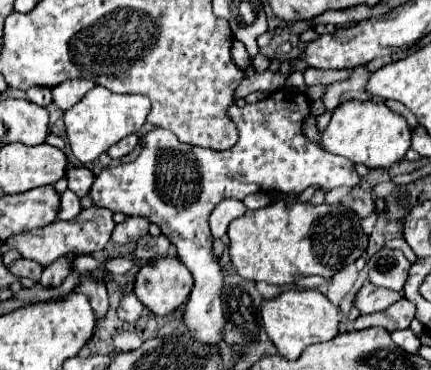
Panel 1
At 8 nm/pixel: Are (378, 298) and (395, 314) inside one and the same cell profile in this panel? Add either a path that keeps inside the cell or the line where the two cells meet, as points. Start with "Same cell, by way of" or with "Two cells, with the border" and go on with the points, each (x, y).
Two cells, with the border (362, 314), (384, 311), (384, 309), (396, 303), (403, 296)

